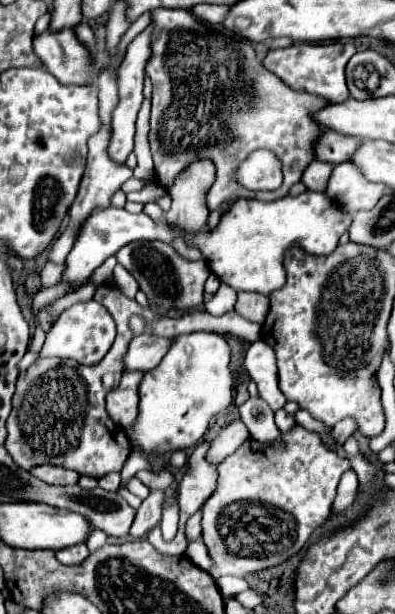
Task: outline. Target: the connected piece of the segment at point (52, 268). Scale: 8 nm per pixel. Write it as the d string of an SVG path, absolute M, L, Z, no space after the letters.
M46 261L44 269L42 269L42 273L40 273L40 279L42 279L42 289L56 285L56 283L60 281L62 271L64 271L64 265L54 265L54 263L48 263L48 261Z

